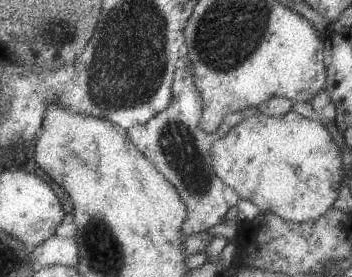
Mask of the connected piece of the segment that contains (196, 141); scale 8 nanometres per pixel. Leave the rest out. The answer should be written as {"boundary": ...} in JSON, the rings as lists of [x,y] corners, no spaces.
{"boundary":[[[183,65],[177,69],[174,85],[174,98],[166,110],[156,114],[152,120],[144,122],[128,130],[130,140],[138,146],[152,160],[152,162],[176,185],[183,200],[187,204],[188,218],[184,223],[183,237],[204,232],[218,222],[226,218],[226,212],[236,206],[241,193],[238,189],[230,188],[219,180],[218,174],[214,172],[212,164],[212,144],[218,142],[220,138],[228,136],[232,128],[238,128],[240,122],[248,120],[248,114],[254,114],[254,110],[244,110],[224,118],[222,126],[216,132],[206,132],[202,130],[201,121],[203,120],[205,102],[199,88],[196,86],[193,73],[189,72]]]}

